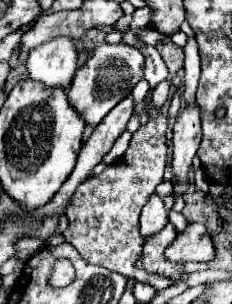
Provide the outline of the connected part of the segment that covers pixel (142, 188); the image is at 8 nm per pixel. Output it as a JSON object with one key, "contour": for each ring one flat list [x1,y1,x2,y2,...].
{"contour":[[162,81,156,85,152,93,152,107,160,113,150,117,146,125,132,135,128,151,116,163,108,165,100,175,86,179,78,191,74,191,74,199,70,199,70,207,66,207,68,229,62,233,68,243,72,243,84,261,92,265,106,267,110,271,122,273,128,279,142,281,142,269,136,267,143,239,140,235,140,211,146,205,148,197,154,193,156,185,162,183,162,173,166,167,166,127,168,117,162,113,162,107,170,95,170,83]]}

